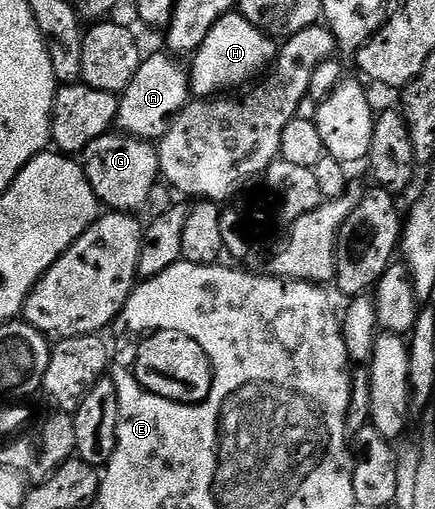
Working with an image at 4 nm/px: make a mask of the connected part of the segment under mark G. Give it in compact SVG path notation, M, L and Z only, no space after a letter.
M110 134L95 138L95 142L85 148L83 167L85 177L91 182L91 190L95 190L98 201L106 209L133 214L138 211L136 208L148 202L157 180L159 184L161 154L150 141L124 134Z

